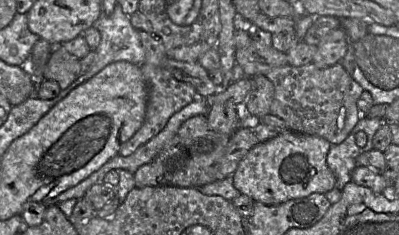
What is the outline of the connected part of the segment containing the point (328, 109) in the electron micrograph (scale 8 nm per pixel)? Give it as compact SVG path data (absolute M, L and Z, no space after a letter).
M236 49L235 59L236 63L242 66L245 77L263 75L272 82L275 94L270 113L281 118L290 131L322 137L331 145L335 145L346 139L361 118L357 101L364 89L347 73L341 63L327 68L318 68L313 63L300 67L290 65L270 66L256 61L247 49Z

